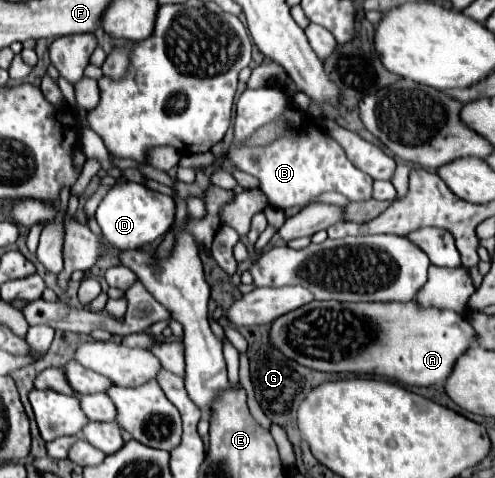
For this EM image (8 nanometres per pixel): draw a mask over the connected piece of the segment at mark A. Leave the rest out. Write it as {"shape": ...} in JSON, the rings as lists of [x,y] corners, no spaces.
{"shape":[[[313,300],[273,322],[271,342],[291,360],[321,372],[387,376],[403,386],[445,384],[457,360],[477,344],[477,332],[455,310],[411,302]]]}

